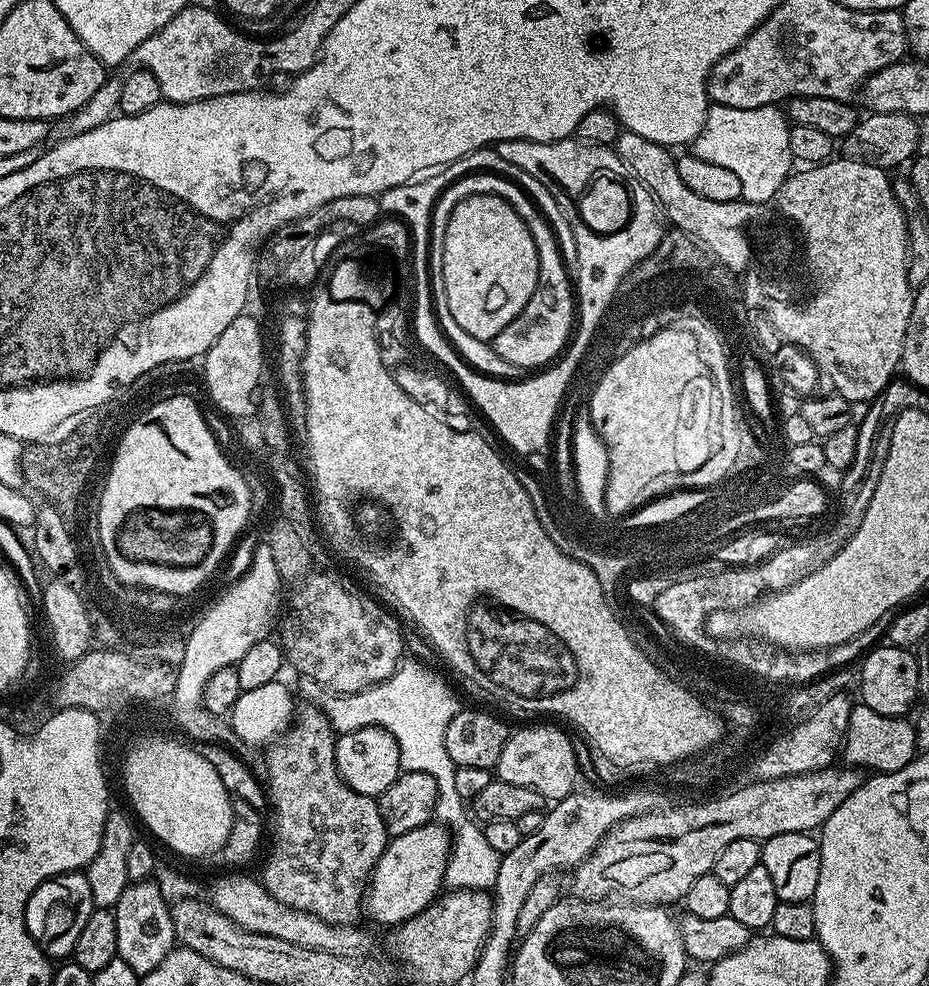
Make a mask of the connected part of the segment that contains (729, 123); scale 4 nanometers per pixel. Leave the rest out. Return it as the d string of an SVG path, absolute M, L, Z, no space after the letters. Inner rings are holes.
M712 104L706 122L690 145L691 155L730 170L742 182L742 197L749 205L775 201L794 168L790 150L790 121L777 105L734 110ZM780 111L780 112L779 112Z

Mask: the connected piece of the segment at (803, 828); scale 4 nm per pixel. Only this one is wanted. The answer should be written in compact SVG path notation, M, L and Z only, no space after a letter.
M829 766L820 768L817 772L807 772L806 774L798 774L797 776L783 776L777 780L756 780L748 784L745 788L736 788L733 792L728 792L725 796L720 796L717 800L704 800L701 804L688 804L685 808L664 808L661 812L657 810L649 810L643 812L641 816L631 816L628 820L623 820L620 824L614 825L607 834L602 838L602 842L594 849L590 855L577 864L572 876L572 892L573 897L582 900L598 900L607 901L609 898L620 897L625 901L633 904L658 904L661 906L672 906L672 903L683 901L686 890L690 890L690 886L694 883L694 878L702 878L702 874L706 874L712 870L714 866L714 858L718 858L718 854L722 854L722 850L729 842L735 842L737 838L750 838L751 840L759 840L761 842L774 838L774 834L790 834L791 832L815 833L823 828L824 823L830 818L830 814L834 814L834 810L838 810L838 806L842 806L842 802L846 802L846 798L850 798L850 794L854 794L854 790L859 788L862 783L862 776L857 769L851 766L843 766L844 768L836 768L837 766Z

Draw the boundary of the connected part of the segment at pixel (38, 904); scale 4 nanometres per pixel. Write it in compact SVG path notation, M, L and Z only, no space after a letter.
M69 870L51 876L38 886L38 890L32 892L28 905L24 907L26 930L45 956L60 962L71 957L74 942L78 942L78 934L82 934L82 926L86 926L93 910L87 875L80 870Z

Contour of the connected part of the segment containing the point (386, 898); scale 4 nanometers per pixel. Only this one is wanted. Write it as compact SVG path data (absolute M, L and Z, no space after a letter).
M429 822L401 836L393 836L372 871L363 907L380 924L399 926L426 910L441 895L454 836L445 825Z

